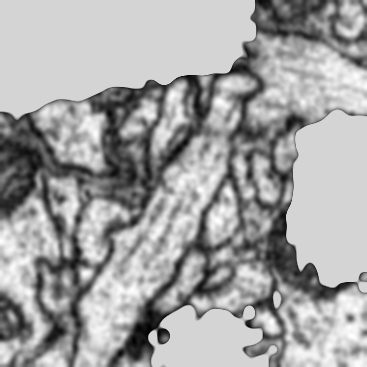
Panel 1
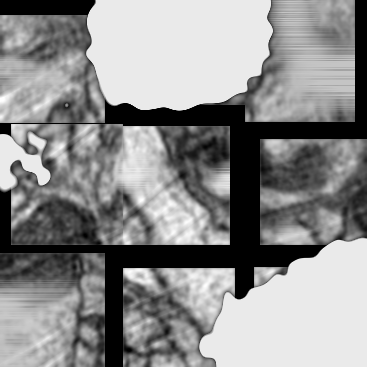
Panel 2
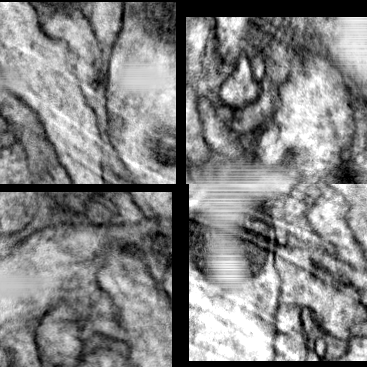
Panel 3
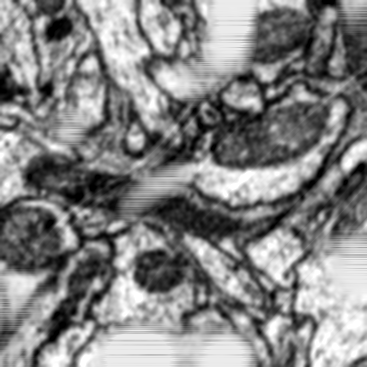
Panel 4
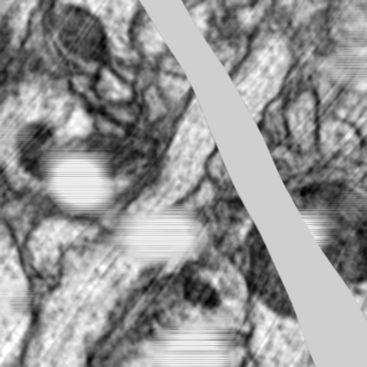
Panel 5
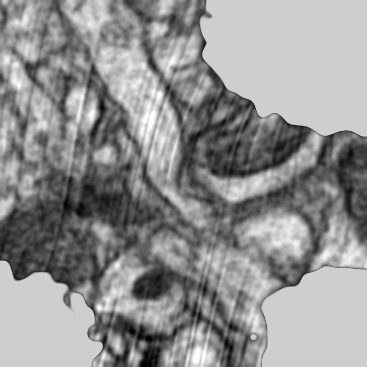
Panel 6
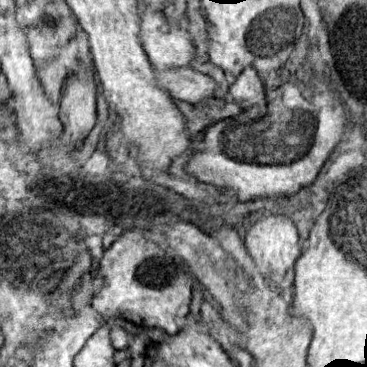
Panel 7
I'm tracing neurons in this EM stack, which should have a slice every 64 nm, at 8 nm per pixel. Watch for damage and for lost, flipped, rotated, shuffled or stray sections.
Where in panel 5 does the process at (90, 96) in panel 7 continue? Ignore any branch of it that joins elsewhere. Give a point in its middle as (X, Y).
(301, 116)

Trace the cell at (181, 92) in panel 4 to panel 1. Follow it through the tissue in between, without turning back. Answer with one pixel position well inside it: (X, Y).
(138, 121)

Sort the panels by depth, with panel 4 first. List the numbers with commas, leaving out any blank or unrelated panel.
4, 7, 6, 5, 2, 3, 1

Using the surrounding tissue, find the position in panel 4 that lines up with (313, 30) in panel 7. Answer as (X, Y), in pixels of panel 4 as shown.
(326, 32)

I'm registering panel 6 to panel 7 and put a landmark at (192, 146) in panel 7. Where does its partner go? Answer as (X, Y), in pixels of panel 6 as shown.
(183, 153)

